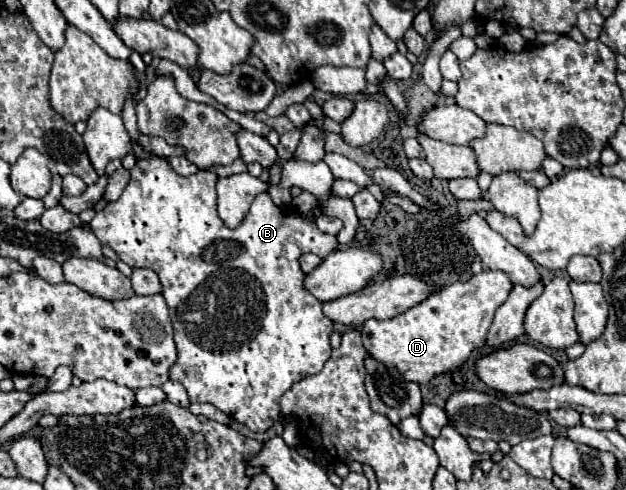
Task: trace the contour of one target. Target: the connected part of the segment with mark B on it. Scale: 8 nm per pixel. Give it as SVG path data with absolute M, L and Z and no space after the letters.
M148 157L148 159L140 159L136 163L136 167L130 171L130 183L126 185L124 193L120 195L118 201L108 203L102 211L96 213L96 217L90 221L92 233L100 239L102 245L110 245L116 255L130 267L146 267L158 273L160 283L162 283L162 295L168 303L170 309L170 319L174 323L174 341L176 341L176 349L178 349L178 359L174 363L174 367L170 369L170 379L180 381L192 403L212 403L214 407L218 407L222 413L226 413L228 417L244 423L248 429L260 433L266 431L274 425L274 421L278 421L280 417L280 397L296 383L302 381L304 377L312 377L316 373L320 373L320 369L324 367L324 361L328 361L332 347L330 347L330 333L334 329L334 323L322 313L322 303L304 287L304 271L300 269L300 255L304 253L314 253L318 257L328 257L328 253L332 253L334 249L338 249L338 239L336 235L328 235L322 233L318 229L318 225L306 217L302 217L298 211L282 211L278 205L274 205L272 197L268 197L268 193L260 193L254 203L252 209L249 209L242 223L234 228L226 227L222 223L222 219L216 213L216 179L218 175L212 171L198 171L196 175L190 177L182 177L178 175L170 163L164 157Z

